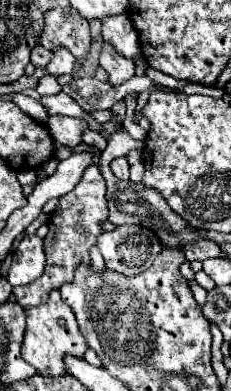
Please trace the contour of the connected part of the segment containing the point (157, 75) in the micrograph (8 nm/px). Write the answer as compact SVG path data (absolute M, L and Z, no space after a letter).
M147 68L145 75L148 76L154 82L169 87L171 89L182 89L183 87L191 83L187 80L176 79L172 76L166 75L152 68Z

